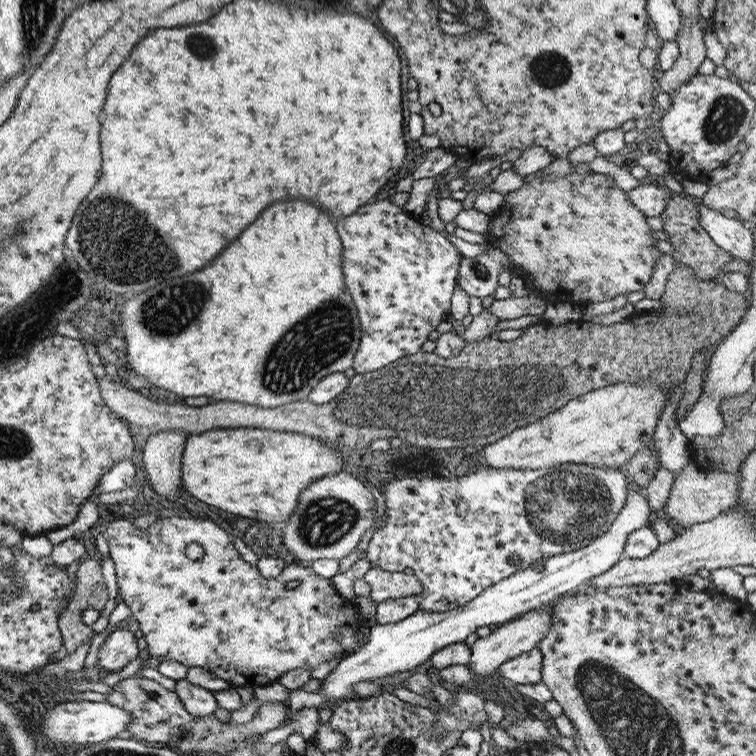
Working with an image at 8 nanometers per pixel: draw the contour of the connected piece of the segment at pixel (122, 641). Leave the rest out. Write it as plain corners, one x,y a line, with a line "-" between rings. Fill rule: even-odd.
121,625
108,633
97,655
97,666
112,672
122,670
139,654
134,626

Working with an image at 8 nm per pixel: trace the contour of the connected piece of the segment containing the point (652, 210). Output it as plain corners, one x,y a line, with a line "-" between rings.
655,180
641,182
637,188
627,192
627,196
646,217
661,217
672,198
670,190

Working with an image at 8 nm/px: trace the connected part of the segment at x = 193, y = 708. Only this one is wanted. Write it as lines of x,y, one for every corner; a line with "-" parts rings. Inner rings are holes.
176,681
174,692
180,697
186,713
192,717
207,718
217,709
214,692
190,685
187,681

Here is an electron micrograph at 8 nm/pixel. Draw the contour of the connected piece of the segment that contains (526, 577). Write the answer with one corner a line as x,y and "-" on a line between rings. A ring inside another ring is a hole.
626,480
626,482
624,508
621,508
610,528
588,546
544,559
541,570
530,568
516,571
483,590
474,600
470,600
454,610
445,610
444,612
418,610
416,614
412,614
396,624
372,626
369,641
354,654
340,661
338,667
325,679
324,688
320,689
318,693
328,696
327,705
347,701
349,698
355,697
355,691
352,690
354,683
381,679
396,672
402,673
415,669
416,666
428,661
438,650
466,641
478,627
503,625
536,607
541,607
562,595
585,586
590,579
600,576
612,568
614,564
624,558
624,545
626,545
628,535
646,525
648,516
652,512
648,506
648,500
646,500
646,492
642,491
642,488
636,486
634,482
630,482
630,480

